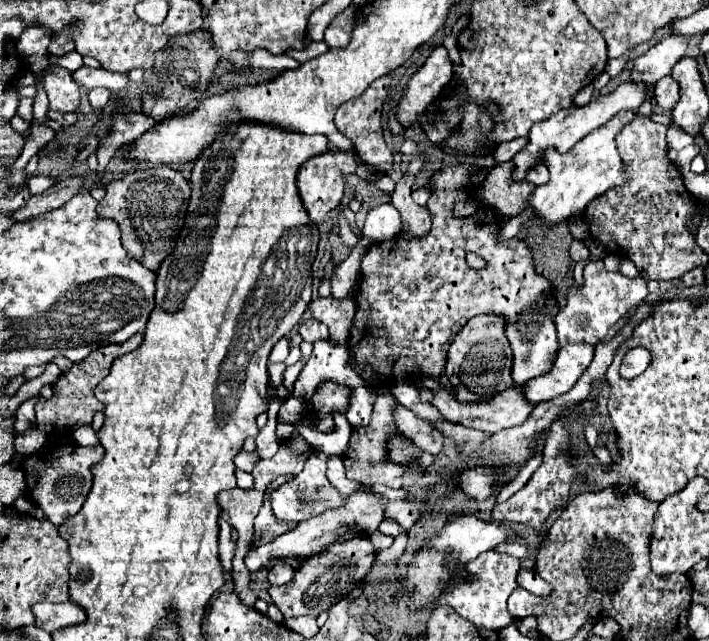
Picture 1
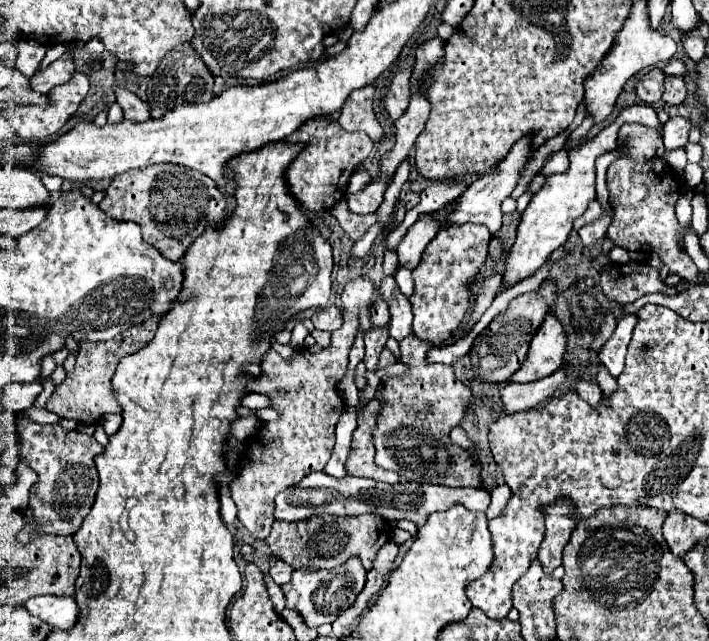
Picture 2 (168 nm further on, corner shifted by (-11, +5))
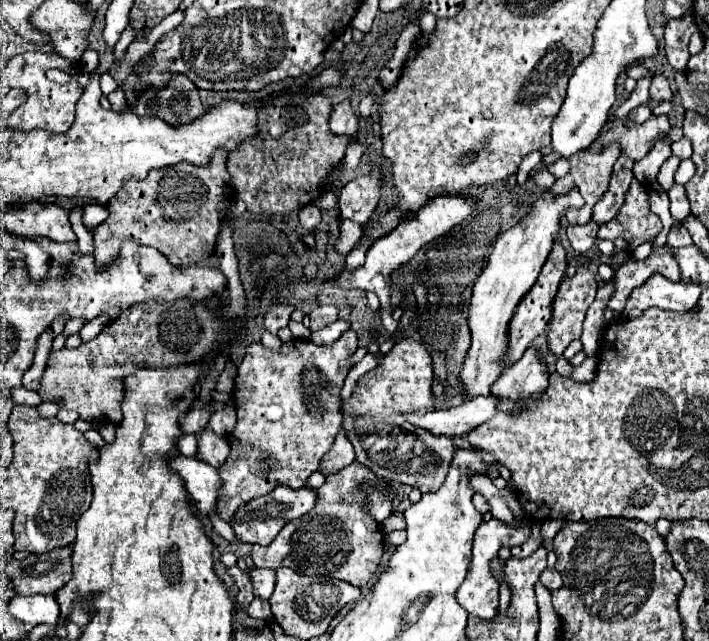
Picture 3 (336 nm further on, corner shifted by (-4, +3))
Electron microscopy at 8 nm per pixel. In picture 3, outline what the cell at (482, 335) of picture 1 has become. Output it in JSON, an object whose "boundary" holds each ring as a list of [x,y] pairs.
{"boundary":[[[556,243],[542,267],[542,273],[538,277],[538,281],[534,283],[532,291],[528,291],[528,295],[524,295],[524,299],[520,301],[520,307],[516,307],[516,315],[510,319],[510,325],[508,325],[508,355],[504,357],[506,363],[516,363],[524,351],[528,349],[528,345],[540,335],[544,333],[546,325],[550,323],[552,319],[552,303],[554,303],[554,297],[558,293],[558,287],[560,287],[560,281],[564,277],[564,271],[566,271],[566,253],[564,249],[560,247],[560,243]]]}

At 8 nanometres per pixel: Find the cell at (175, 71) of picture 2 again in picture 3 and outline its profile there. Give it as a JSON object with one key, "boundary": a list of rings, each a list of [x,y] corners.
{"boundary":[[[172,75],[168,87],[152,87],[136,99],[138,115],[154,115],[170,125],[188,123],[204,113],[200,89],[186,75]]]}

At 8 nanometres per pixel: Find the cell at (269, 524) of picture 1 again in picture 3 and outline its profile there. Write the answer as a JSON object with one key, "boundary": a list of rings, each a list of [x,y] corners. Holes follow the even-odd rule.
{"boundary":[[[358,461],[328,475],[326,483],[318,491],[316,507],[308,515],[296,521],[288,521],[288,525],[280,531],[280,535],[276,535],[276,539],[268,547],[252,547],[250,557],[254,565],[268,569],[290,567],[300,575],[310,577],[332,575],[336,579],[348,581],[354,587],[364,587],[374,577],[382,557],[380,527],[364,509],[364,503],[368,503],[368,499],[364,499],[364,495],[356,495],[356,491],[360,491],[360,485],[368,483],[386,481],[376,477],[368,467],[360,465]],[[352,495],[356,495],[356,499],[352,499]]]}

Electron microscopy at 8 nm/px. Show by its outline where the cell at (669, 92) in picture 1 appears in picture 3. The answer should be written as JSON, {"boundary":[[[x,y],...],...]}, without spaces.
{"boundary":[[[654,75],[654,77],[652,77],[650,97],[652,97],[654,101],[658,101],[658,103],[660,103],[660,101],[672,101],[674,93],[672,93],[670,83],[668,83],[668,79],[666,79],[664,75]]]}

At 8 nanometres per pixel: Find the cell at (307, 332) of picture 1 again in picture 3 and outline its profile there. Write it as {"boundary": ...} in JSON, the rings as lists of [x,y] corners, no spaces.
{"boundary":[[[320,305],[320,307],[312,309],[308,313],[308,317],[310,317],[310,331],[318,331],[338,319],[338,309],[332,305]]]}

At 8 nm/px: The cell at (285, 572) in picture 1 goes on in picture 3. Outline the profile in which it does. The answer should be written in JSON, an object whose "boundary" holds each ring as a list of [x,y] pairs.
{"boundary":[[[252,569],[250,573],[252,585],[254,585],[254,595],[262,599],[270,599],[274,591],[274,581],[276,581],[276,571],[272,569]]]}

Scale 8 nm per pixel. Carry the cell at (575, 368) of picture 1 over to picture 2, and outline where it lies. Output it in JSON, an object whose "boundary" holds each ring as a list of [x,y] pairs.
{"boundary":[[[559,369],[553,375],[533,381],[533,383],[507,383],[505,387],[499,389],[499,415],[511,415],[523,409],[531,409],[539,403],[543,403],[547,397],[553,395],[565,381],[565,377],[571,371]]]}

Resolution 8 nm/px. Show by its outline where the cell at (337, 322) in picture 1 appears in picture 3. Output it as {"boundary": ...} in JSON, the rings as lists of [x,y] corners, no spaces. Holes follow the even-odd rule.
{"boundary":[[[352,329],[344,331],[338,341],[322,347],[302,339],[284,343],[280,351],[270,351],[262,343],[246,347],[246,357],[238,367],[234,385],[238,423],[228,435],[232,451],[220,467],[224,489],[218,499],[218,515],[224,521],[232,519],[244,503],[268,495],[278,483],[294,485],[294,489],[306,485],[342,427],[340,389],[350,369],[348,355],[356,347],[356,333]],[[306,363],[312,363],[320,371],[324,383],[332,383],[332,391],[320,391],[320,399],[312,411],[306,407],[304,395],[300,395],[300,375]]]}

